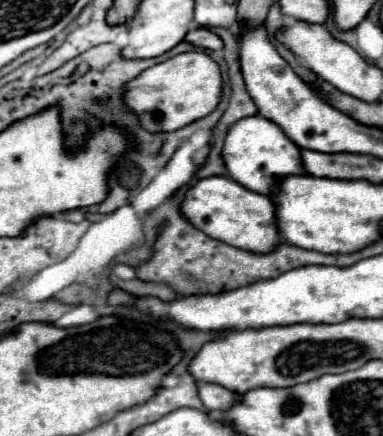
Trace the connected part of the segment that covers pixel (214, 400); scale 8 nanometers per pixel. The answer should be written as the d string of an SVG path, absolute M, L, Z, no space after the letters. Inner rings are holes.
M200 382L198 394L200 394L204 406L214 414L230 410L230 406L234 406L234 402L236 402L236 394L232 390L226 390L224 386L210 384L210 382Z

